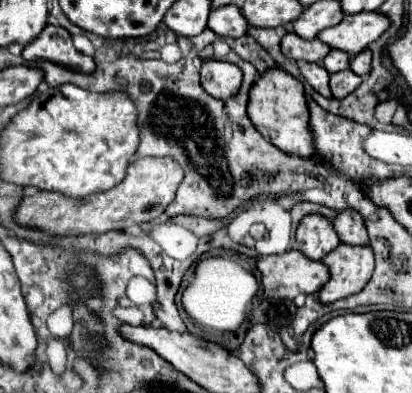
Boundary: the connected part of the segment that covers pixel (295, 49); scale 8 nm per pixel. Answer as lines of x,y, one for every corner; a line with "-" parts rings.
288,32
288,34
282,38
282,50
284,50
284,54
286,54
288,58
294,58
294,60
320,62
320,60
330,52
330,46
324,44
320,38
304,40
304,38
300,38
298,34

